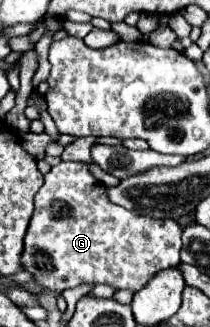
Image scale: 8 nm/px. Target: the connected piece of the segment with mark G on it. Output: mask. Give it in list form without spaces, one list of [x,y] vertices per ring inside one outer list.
[[[61,161],[45,175],[45,183],[35,195],[35,213],[25,235],[25,249],[21,259],[27,271],[35,275],[35,281],[49,287],[51,291],[65,291],[81,283],[111,283],[117,289],[139,291],[159,271],[181,263],[179,249],[181,227],[177,221],[143,217],[109,203],[105,197],[105,185],[89,173],[87,165]]]

